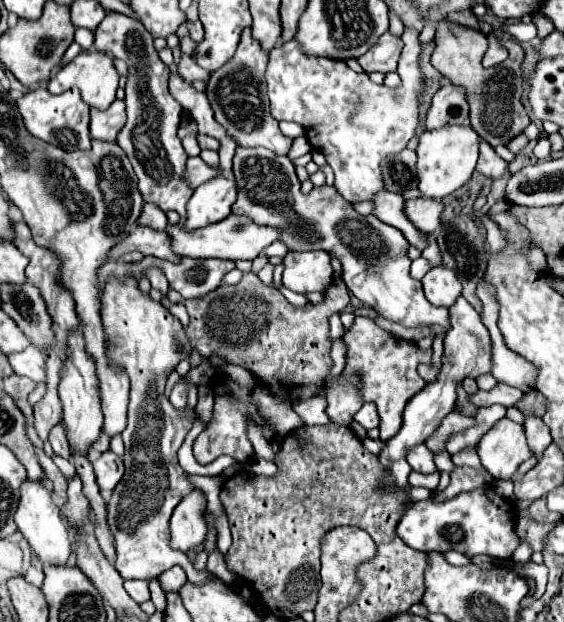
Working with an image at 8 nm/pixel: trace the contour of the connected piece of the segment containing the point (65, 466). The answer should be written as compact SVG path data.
M55 455L52 457L52 459L64 474L66 480L68 480L68 478L71 478L72 475L76 473L75 467L70 460Z

